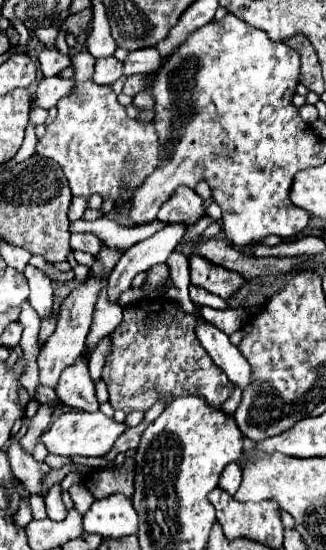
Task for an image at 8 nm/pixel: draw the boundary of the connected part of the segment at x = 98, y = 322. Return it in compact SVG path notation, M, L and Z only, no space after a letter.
M103 284L101 292L99 292L99 300L95 304L95 314L93 314L93 324L91 324L91 332L87 336L87 346L89 352L95 350L95 346L99 344L99 340L107 334L111 334L119 322L123 320L123 308L119 304L111 304L107 302L107 294L105 294L107 284Z

